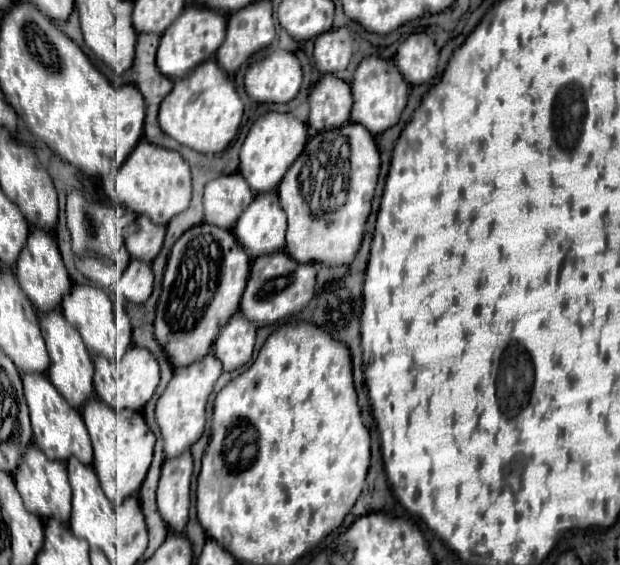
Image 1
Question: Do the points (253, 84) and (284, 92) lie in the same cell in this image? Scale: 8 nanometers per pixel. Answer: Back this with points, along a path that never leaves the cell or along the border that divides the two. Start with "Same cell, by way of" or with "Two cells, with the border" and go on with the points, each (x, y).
Same cell, by way of (278, 97)

